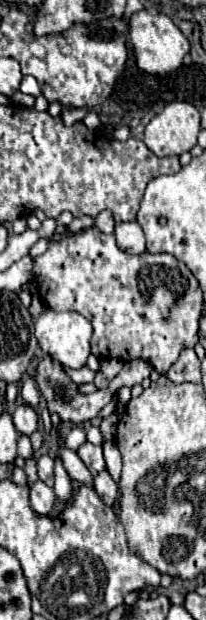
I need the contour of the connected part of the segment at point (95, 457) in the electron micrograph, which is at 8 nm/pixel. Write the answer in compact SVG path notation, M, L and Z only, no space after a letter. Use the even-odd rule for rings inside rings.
M84 443L84 445L78 449L78 455L80 455L80 459L84 461L84 465L90 469L92 477L96 477L100 471L106 469L104 457L102 457L102 447L100 447L100 445Z

